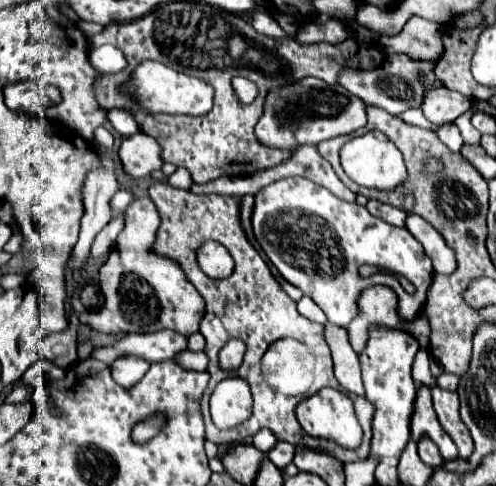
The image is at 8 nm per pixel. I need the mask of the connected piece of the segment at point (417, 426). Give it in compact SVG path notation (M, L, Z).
M426 385L418 387L418 397L416 397L414 413L412 413L412 421L410 421L410 433L412 433L414 441L418 441L420 437L430 437L438 445L444 461L450 461L450 459L458 457L456 445L444 433L444 429L438 425L438 417L432 409L430 389Z

